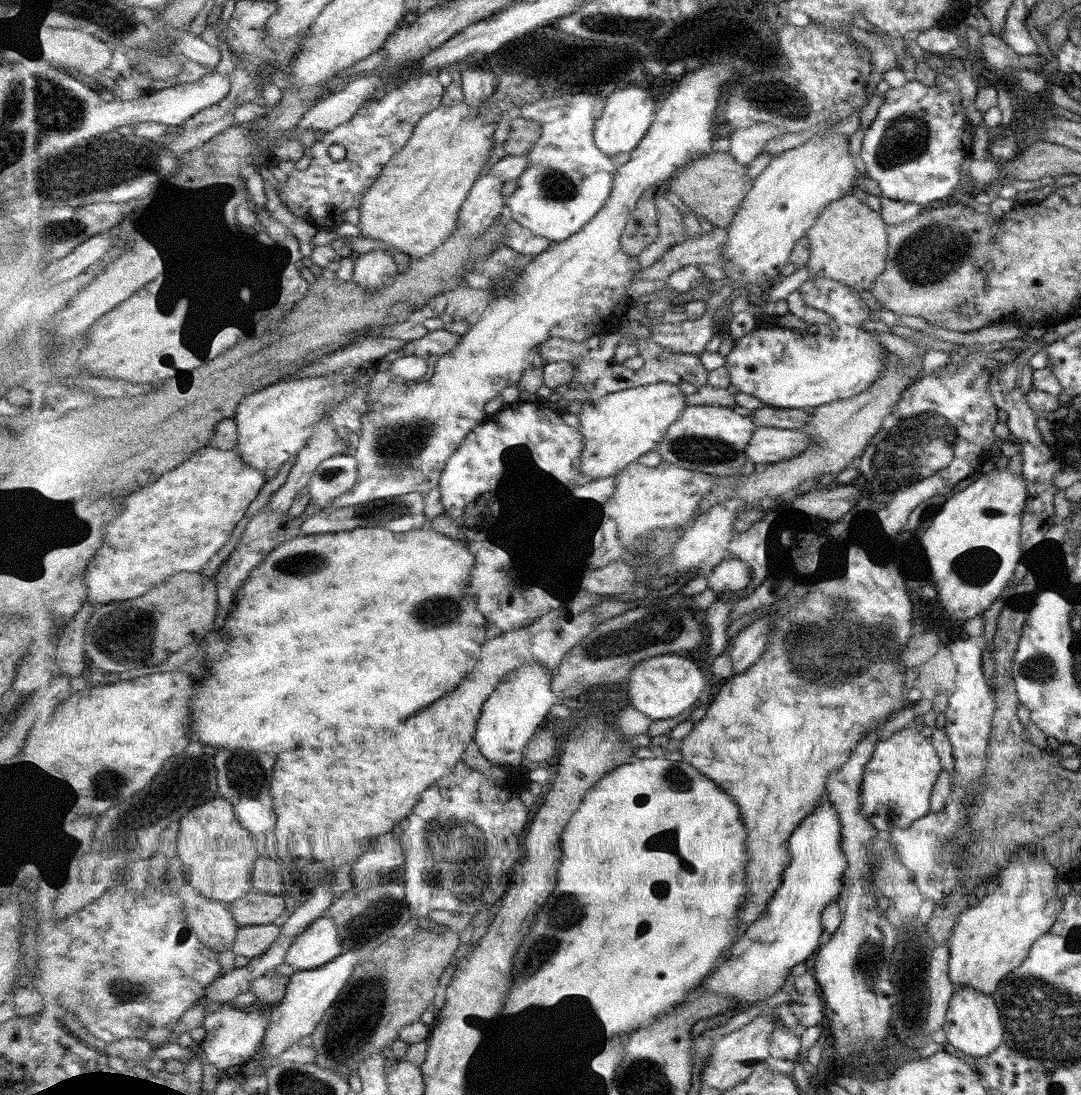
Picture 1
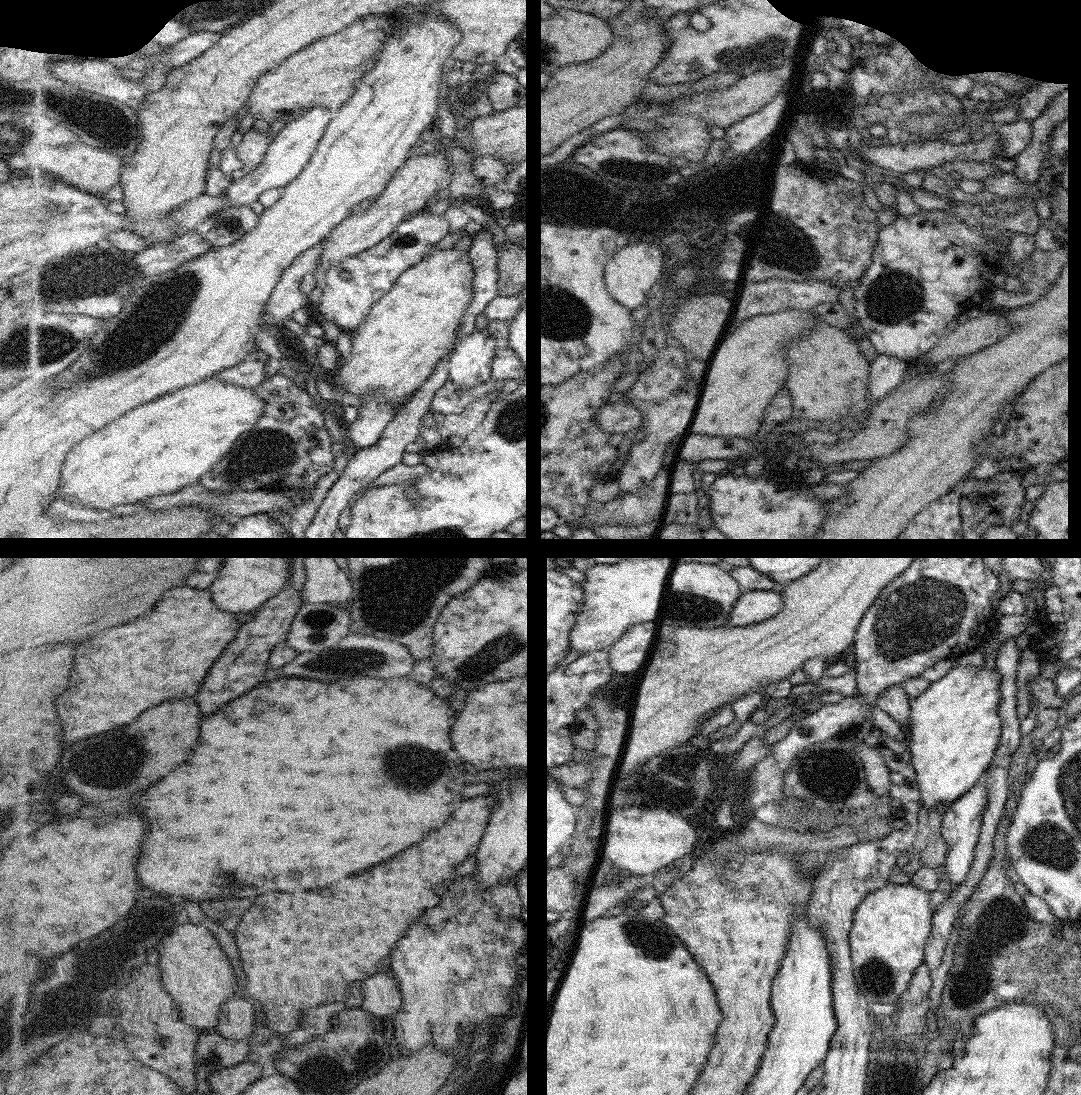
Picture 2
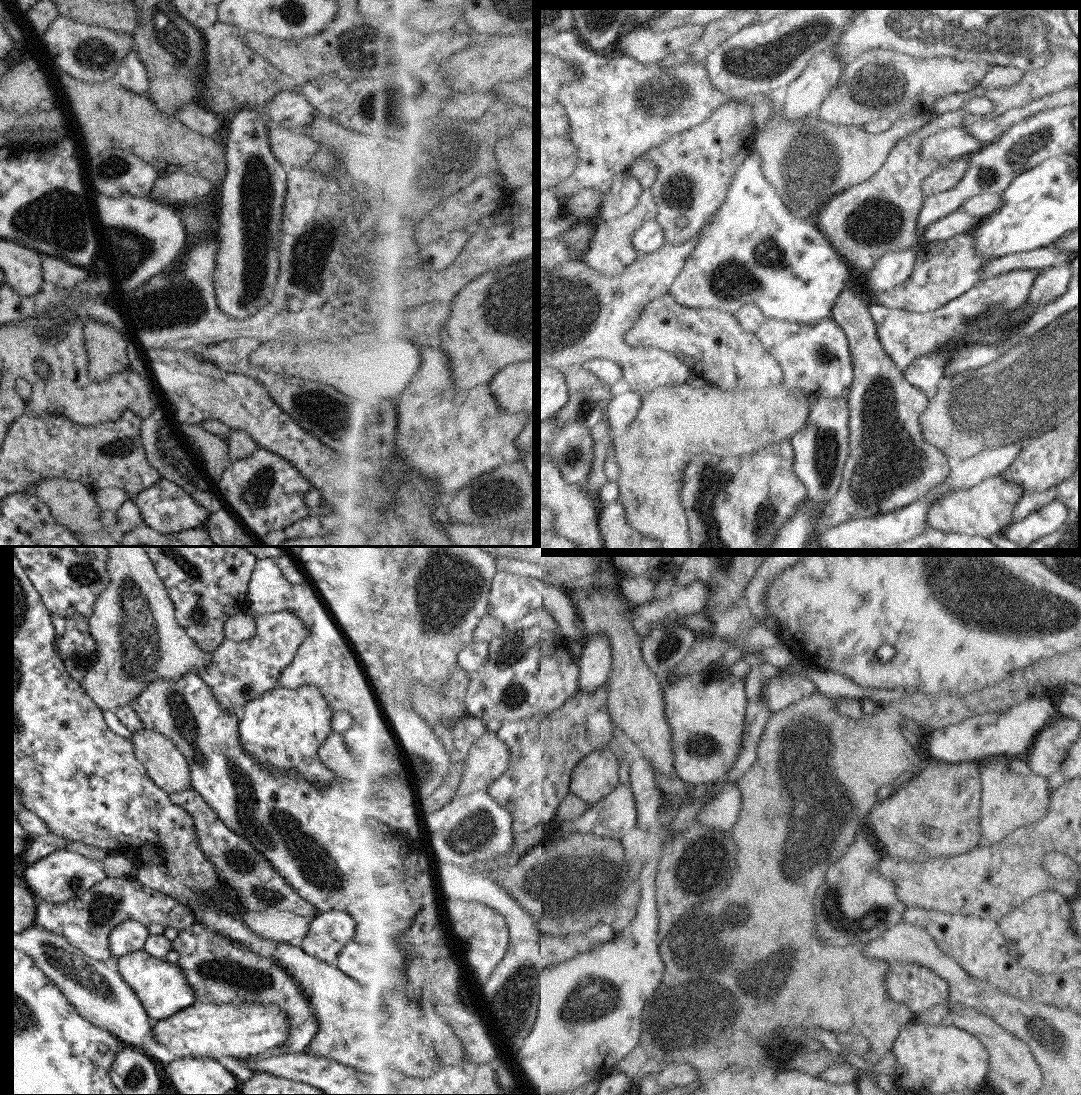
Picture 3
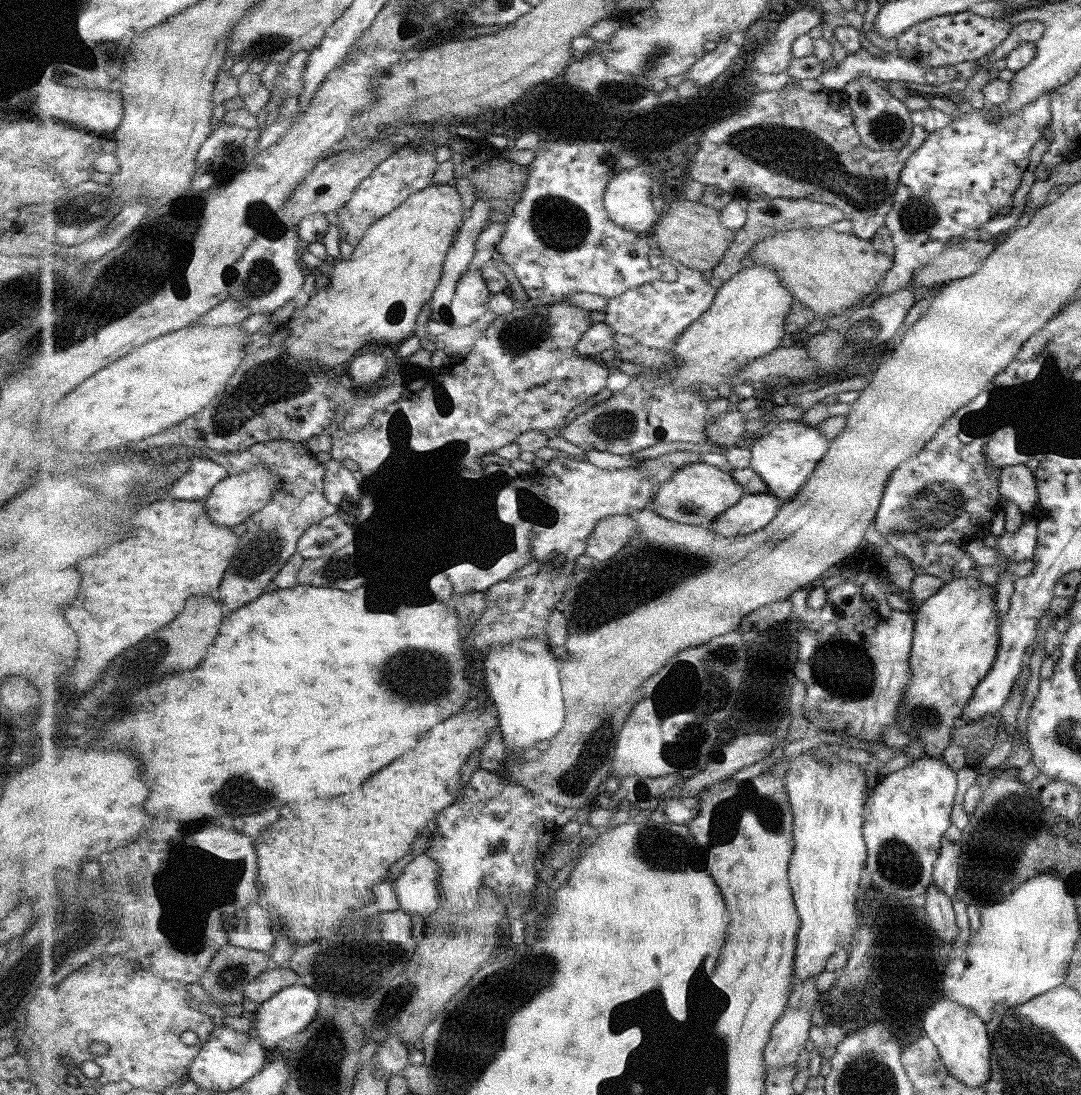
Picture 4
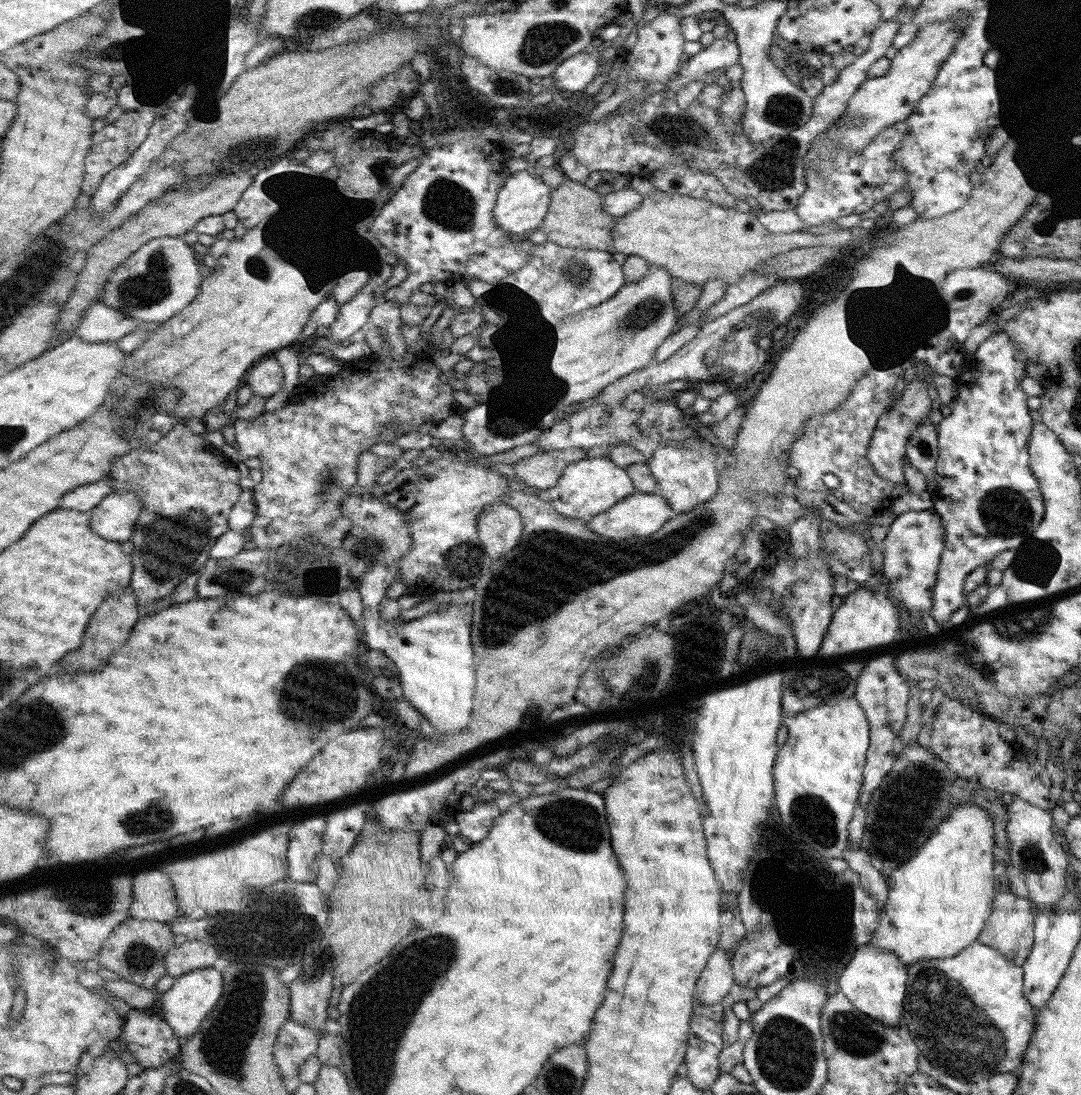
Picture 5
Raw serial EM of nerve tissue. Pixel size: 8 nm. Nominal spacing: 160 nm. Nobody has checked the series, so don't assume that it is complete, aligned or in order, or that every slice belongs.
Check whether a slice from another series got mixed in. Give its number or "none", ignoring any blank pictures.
3

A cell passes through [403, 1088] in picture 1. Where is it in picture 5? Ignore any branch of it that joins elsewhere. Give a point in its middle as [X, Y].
[335, 1093]

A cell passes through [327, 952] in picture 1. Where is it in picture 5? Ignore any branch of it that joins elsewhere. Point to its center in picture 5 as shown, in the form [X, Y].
[183, 1008]

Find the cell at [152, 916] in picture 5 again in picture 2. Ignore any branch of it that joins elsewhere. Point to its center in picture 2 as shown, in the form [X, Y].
[239, 1017]

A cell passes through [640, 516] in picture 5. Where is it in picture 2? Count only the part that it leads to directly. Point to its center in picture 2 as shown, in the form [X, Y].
[755, 607]

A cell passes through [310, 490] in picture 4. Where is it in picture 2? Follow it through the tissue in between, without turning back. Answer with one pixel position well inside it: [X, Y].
[245, 668]

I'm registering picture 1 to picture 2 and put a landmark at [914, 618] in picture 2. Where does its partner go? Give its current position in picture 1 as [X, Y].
[915, 451]

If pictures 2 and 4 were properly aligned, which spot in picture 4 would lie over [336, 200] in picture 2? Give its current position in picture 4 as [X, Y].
[343, 125]

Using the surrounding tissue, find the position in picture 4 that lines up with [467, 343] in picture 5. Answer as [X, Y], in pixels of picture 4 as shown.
[564, 352]

